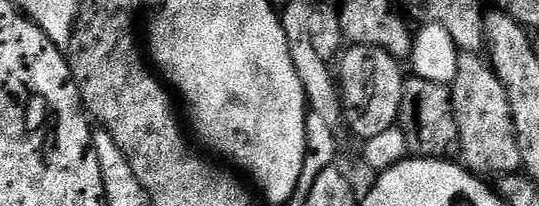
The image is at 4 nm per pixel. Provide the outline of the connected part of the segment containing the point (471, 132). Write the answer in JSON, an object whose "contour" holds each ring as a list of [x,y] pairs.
{"contour":[[[476,53],[461,54],[456,80],[450,84],[454,113],[460,122],[462,163],[481,177],[515,175],[522,168],[522,153],[518,149],[508,94],[495,71],[480,58]]]}

